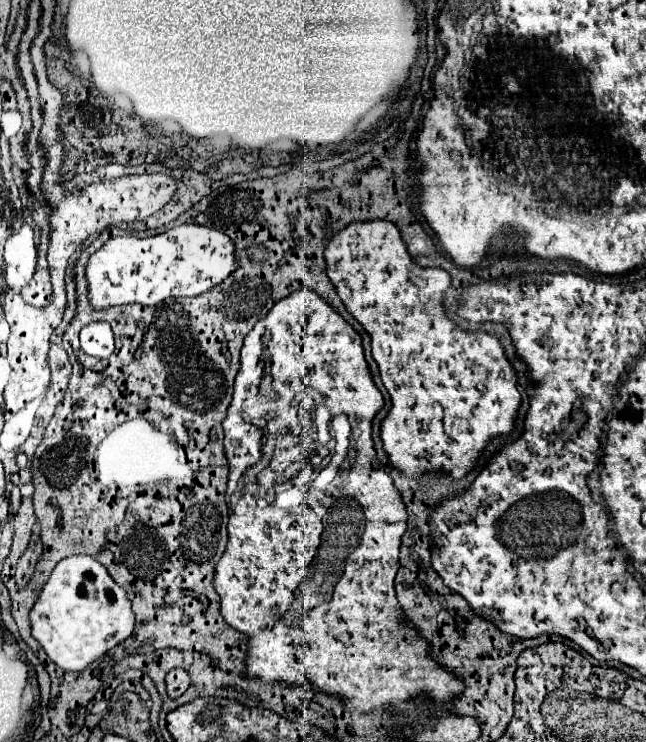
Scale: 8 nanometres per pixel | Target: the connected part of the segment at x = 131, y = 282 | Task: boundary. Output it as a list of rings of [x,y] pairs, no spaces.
[[[179,225],[147,239],[111,237],[89,257],[85,267],[89,305],[101,311],[125,303],[157,305],[167,297],[201,295],[237,269],[233,253],[233,241],[225,233],[201,225]]]

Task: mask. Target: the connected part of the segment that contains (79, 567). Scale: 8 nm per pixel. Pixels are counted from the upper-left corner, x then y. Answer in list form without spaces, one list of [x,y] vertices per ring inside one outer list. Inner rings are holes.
[[[89,555],[61,559],[31,609],[33,637],[49,659],[65,671],[83,671],[91,661],[125,641],[133,633],[133,625],[135,615],[127,593],[111,579],[107,569]]]

